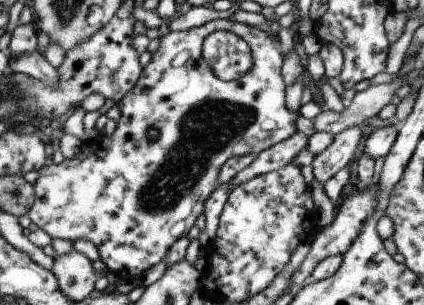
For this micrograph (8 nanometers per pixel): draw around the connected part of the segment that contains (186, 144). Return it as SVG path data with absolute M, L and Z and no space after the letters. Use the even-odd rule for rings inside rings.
M219 19L211 21L202 27L195 27L183 32L172 32L169 36L164 36L161 39L162 43L159 50L153 54L153 60L149 66L144 67L141 79L137 83L137 86L118 104L121 117L119 119L116 130L109 136L103 136L99 141L94 144L85 144L81 149L81 153L78 156L70 160L65 160L59 165L49 165L40 170L41 178L35 183L36 201L33 208L28 215L30 220L37 225L38 228L43 229L46 233L49 233L53 238L62 238L64 240L71 240L72 242L77 239L87 239L91 241L100 255L100 260L107 265L116 276L120 276L121 279L140 279L151 267L155 267L157 263L161 263L165 259L165 255L173 243L180 237L186 236L191 227L197 223L197 217L204 214L206 211L206 202L210 199L210 196L214 194L215 189L220 187L219 173L221 173L221 167L231 159L231 157L237 157L247 154L252 154L257 157L262 154L263 151L282 143L290 136L293 136L297 132L295 127L295 121L299 113L289 111L287 109L287 103L285 103L285 84L282 68L284 65L284 56L281 55L277 45L273 39L261 29L253 28L252 26L237 22L236 20ZM218 30L228 30L229 32L238 34L243 37L247 43L250 44L254 57L254 67L242 78L231 82L227 82L222 78L219 78L213 67L205 57L203 56L204 42L206 38L217 32ZM183 51L190 52L190 57L182 67L175 67L173 61L179 53ZM151 131L156 131L155 138L151 137Z

